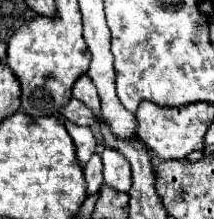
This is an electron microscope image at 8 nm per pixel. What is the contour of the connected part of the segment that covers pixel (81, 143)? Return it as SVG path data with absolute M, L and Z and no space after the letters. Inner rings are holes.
M64 118L62 122L64 122L68 134L72 136L74 144L76 144L78 162L84 166L84 162L88 162L88 158L90 158L90 156L94 154L94 150L96 150L96 138L94 138L94 134L92 134L92 130L90 130L88 126L78 126L78 124L74 124L74 122L66 120L66 118Z

